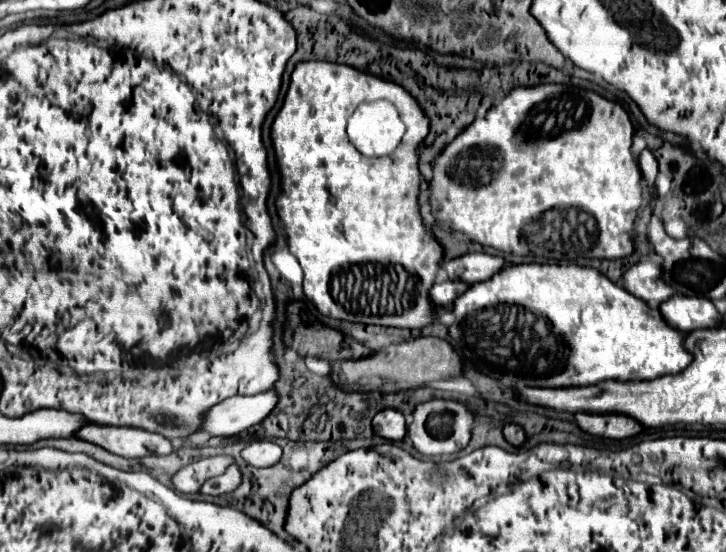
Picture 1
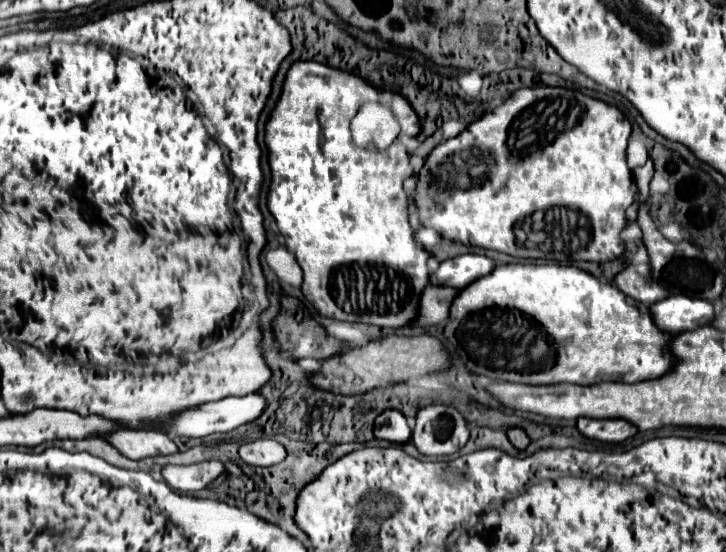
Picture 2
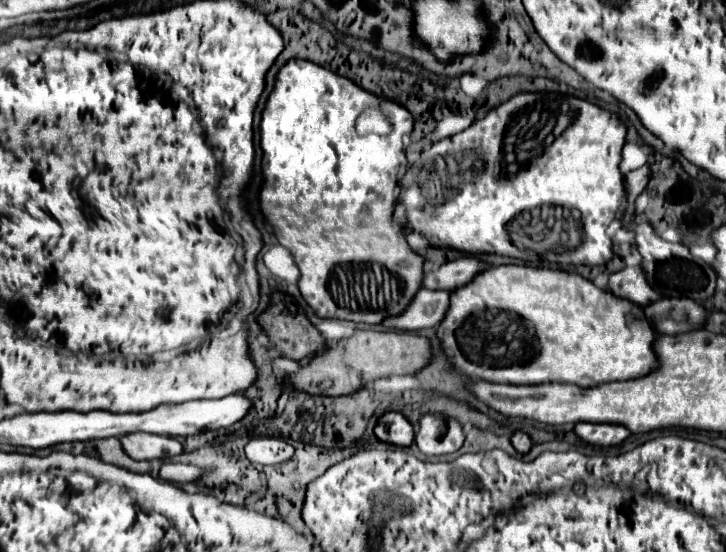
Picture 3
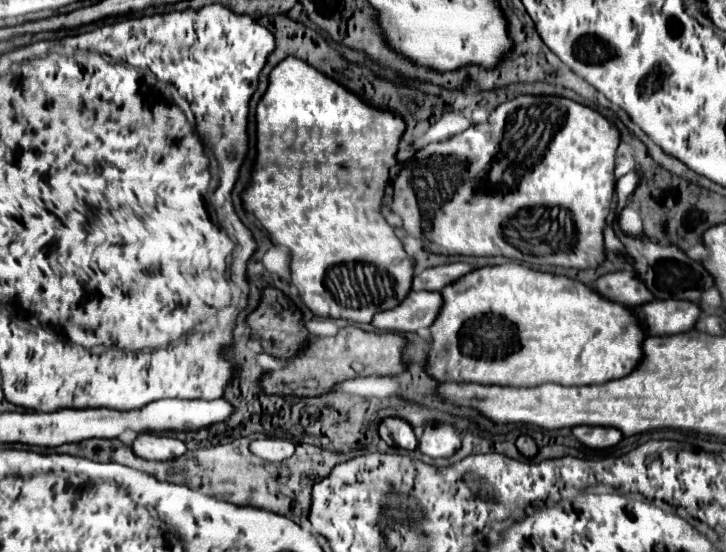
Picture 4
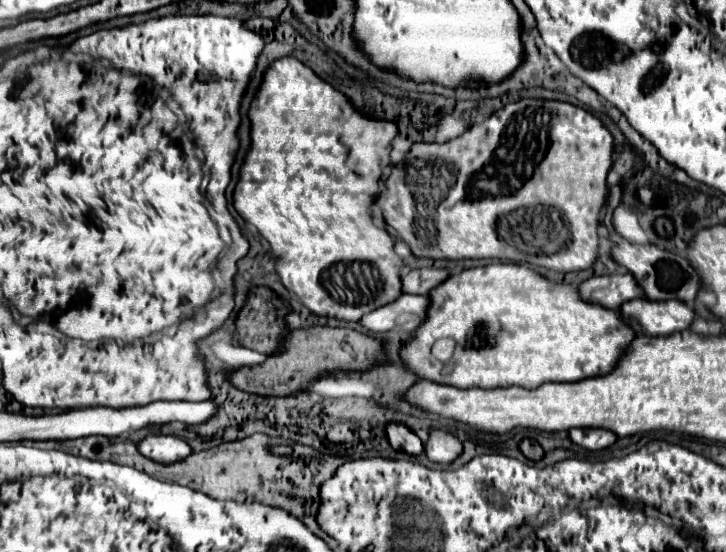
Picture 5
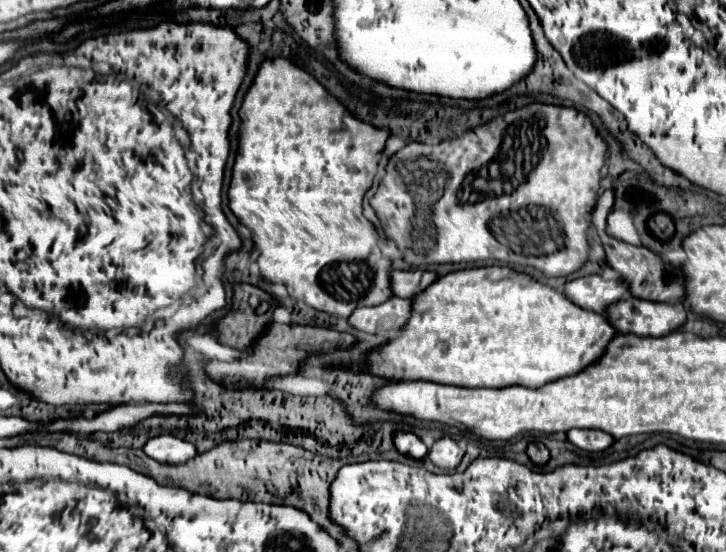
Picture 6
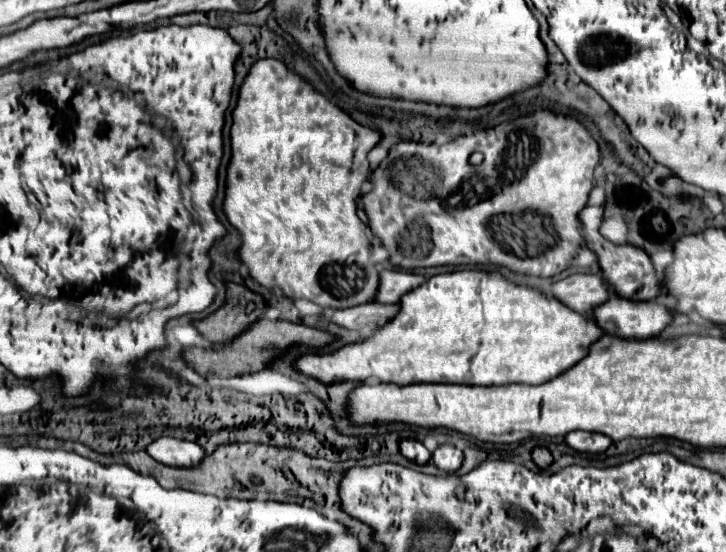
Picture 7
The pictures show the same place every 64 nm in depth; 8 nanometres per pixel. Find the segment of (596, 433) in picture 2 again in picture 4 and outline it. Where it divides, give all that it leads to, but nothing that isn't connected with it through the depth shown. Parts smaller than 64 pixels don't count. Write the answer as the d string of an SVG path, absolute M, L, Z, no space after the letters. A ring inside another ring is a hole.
M576 426L572 432L582 444L590 448L610 448L622 440L622 432L608 426Z

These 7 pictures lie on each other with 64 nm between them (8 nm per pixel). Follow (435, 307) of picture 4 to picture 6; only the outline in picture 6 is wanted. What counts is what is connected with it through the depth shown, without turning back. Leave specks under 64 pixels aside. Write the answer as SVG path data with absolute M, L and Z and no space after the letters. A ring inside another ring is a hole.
M392 298L376 308L360 308L356 310L348 322L362 332L368 334L384 334L396 328L402 328L410 318L412 300L410 298Z

